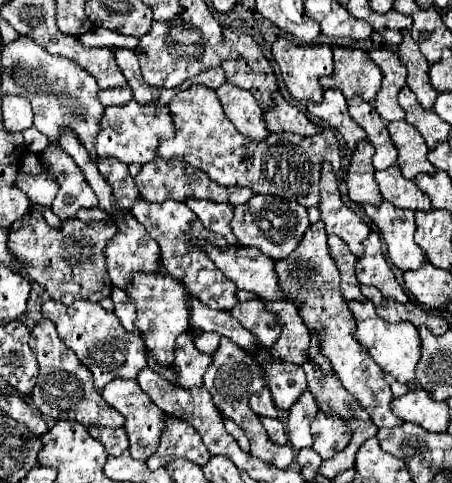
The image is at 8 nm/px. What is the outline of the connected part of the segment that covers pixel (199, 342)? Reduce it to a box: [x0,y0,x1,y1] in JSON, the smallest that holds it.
[196,332,220,354]

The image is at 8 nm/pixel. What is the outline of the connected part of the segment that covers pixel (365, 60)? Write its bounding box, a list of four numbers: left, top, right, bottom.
[320,48,382,102]

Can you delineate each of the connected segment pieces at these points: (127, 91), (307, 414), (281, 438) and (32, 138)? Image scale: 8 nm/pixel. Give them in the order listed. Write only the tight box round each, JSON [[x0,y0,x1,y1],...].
[[98,86,132,106],[288,390,318,450],[260,418,288,446],[22,126,50,154]]

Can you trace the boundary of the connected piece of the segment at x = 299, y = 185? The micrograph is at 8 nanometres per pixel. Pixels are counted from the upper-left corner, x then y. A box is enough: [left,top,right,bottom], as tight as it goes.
[158,86,338,208]

